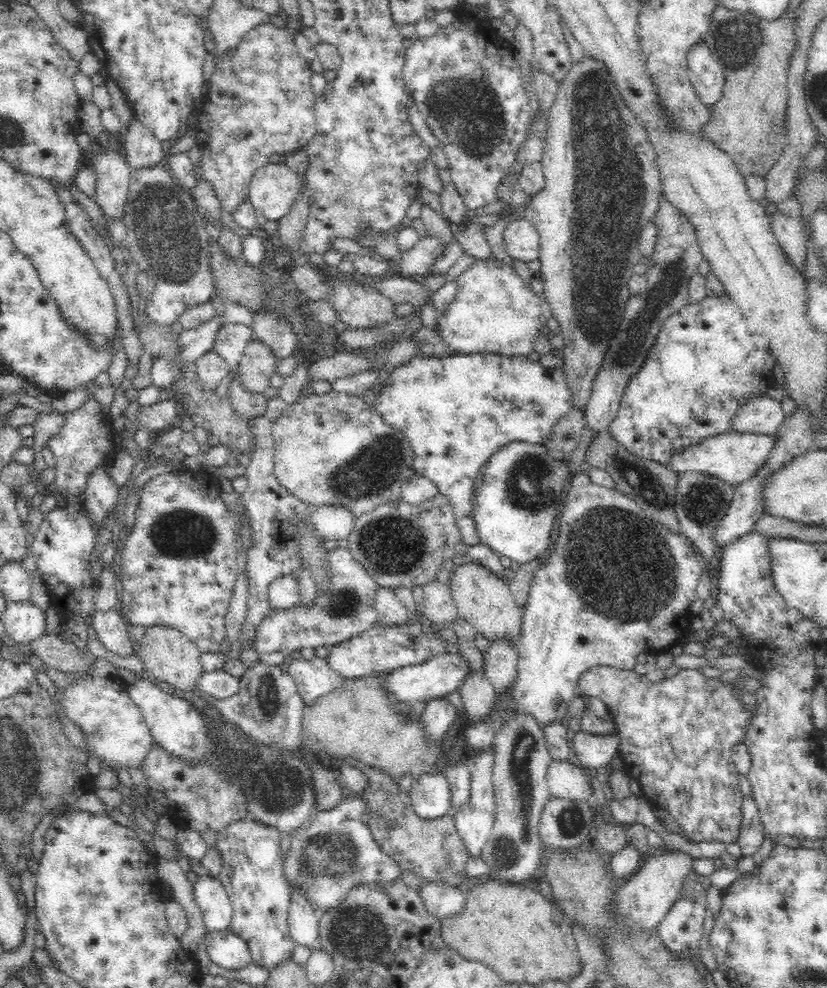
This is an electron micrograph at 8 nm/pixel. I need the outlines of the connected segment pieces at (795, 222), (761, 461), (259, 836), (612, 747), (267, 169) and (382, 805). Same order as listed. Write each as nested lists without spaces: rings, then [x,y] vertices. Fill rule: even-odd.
[[[772,204],[776,210],[769,216],[771,229],[786,255],[790,257],[791,262],[803,273],[805,257],[803,221],[801,216],[788,217],[782,214],[776,205]]]
[[[726,431],[702,440],[698,446],[692,446],[692,448],[684,450],[682,454],[672,456],[670,470],[676,472],[677,475],[682,474],[682,472],[688,472],[688,470],[708,472],[733,485],[751,481],[764,466],[769,464],[771,460],[770,454],[776,448],[778,438],[780,438],[780,435],[776,435],[776,433]]]
[[[246,814],[240,820],[232,821],[216,832],[215,850],[222,857],[222,868],[216,876],[217,882],[223,884],[232,901],[233,916],[230,930],[248,945],[252,963],[268,970],[280,967],[293,956],[295,941],[288,926],[290,908],[290,890],[282,872],[283,855],[280,850],[280,835],[275,828],[264,826]]]
[[[578,728],[572,740],[572,759],[581,768],[590,770],[606,766],[620,752],[620,739],[610,735],[592,734]]]
[[[275,159],[260,167],[249,184],[249,202],[256,211],[261,212],[268,220],[277,220],[287,215],[295,201],[299,187],[298,175],[288,168],[280,159]]]
[[[356,766],[364,769],[370,779],[368,788],[357,795],[369,806],[369,829],[382,850],[396,859],[403,871],[412,871],[425,882],[441,881],[454,887],[464,882],[467,878],[465,866],[470,856],[455,830],[453,815],[446,813],[434,820],[421,819],[413,809],[408,792],[400,791],[398,782],[392,777],[378,768]]]

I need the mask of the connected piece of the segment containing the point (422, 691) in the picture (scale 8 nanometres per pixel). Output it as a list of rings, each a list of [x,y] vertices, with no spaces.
[[[449,652],[436,653],[429,656],[424,662],[394,669],[386,680],[386,687],[392,695],[396,695],[396,699],[410,701],[414,704],[444,697],[454,690],[458,691],[460,686],[466,682],[466,676],[470,676],[472,672],[470,661],[467,661],[462,655]]]

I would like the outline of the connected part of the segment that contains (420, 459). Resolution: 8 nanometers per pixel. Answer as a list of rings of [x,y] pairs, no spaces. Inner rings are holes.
[[[475,352],[472,354],[454,353],[453,355],[444,358],[434,358],[433,356],[430,358],[429,356],[416,354],[414,358],[406,362],[406,364],[402,364],[390,371],[389,378],[384,382],[380,391],[375,394],[372,404],[376,407],[376,411],[384,417],[386,423],[396,425],[398,429],[402,429],[402,431],[406,433],[406,436],[410,439],[412,450],[414,451],[415,460],[413,468],[415,469],[415,473],[420,476],[428,476],[428,478],[436,482],[439,493],[446,498],[448,505],[450,505],[450,509],[454,512],[454,520],[456,521],[456,527],[458,527],[460,535],[462,535],[462,541],[469,546],[480,544],[480,538],[478,533],[476,533],[476,526],[473,519],[473,500],[475,498],[475,486],[479,470],[482,468],[482,465],[488,462],[488,457],[503,444],[508,444],[513,440],[548,445],[553,424],[574,407],[571,401],[569,386],[559,367],[556,367],[555,369],[546,368],[538,362],[528,360],[527,355],[504,356],[498,353],[483,352]]]

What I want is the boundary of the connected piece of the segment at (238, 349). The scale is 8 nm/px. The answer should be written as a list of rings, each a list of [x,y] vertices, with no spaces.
[[[226,322],[218,336],[212,350],[228,363],[231,370],[236,372],[240,361],[244,356],[244,350],[248,346],[248,342],[255,340],[252,327],[246,324]]]

